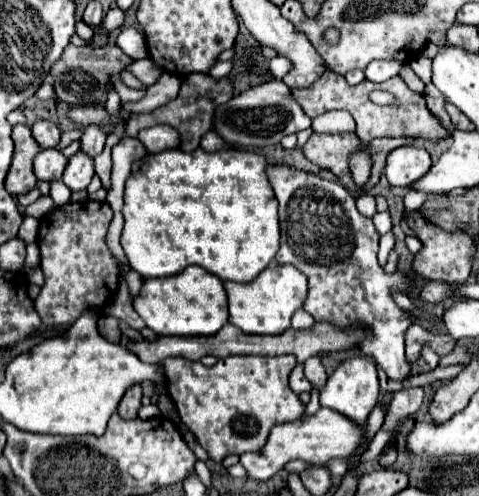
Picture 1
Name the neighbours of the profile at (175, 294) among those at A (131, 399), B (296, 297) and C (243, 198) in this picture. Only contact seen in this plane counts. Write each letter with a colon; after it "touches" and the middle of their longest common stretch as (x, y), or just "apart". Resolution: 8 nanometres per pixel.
A: apart
B: touches (223, 287)
C: touches (184, 268)

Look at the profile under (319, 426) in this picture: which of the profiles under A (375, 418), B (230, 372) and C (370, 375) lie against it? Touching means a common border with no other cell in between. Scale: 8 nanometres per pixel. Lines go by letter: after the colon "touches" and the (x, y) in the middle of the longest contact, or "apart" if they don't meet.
A: touches (366, 433)
B: touches (269, 435)
C: touches (343, 414)

